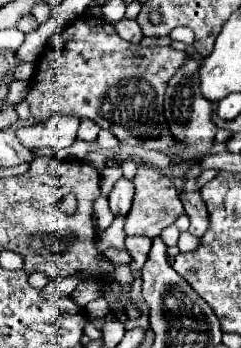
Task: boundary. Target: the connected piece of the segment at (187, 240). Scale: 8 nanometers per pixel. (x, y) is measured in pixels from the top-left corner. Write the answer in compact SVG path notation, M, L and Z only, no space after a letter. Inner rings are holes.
M181 233L177 247L185 253L185 251L195 251L199 245L201 245L201 239L197 239L197 237L191 235L191 233Z

